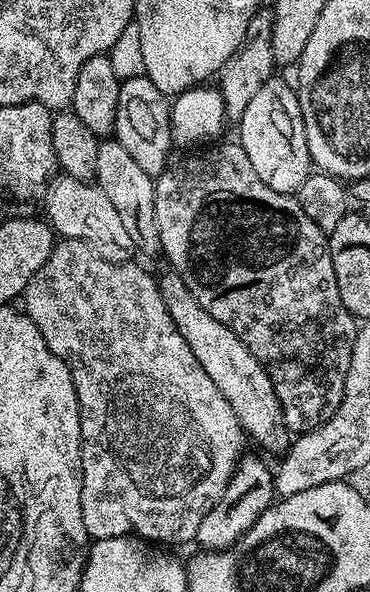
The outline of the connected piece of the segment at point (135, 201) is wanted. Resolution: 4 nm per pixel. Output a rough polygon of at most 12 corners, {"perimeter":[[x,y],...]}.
{"perimeter":[[116,138],[100,141],[97,187],[138,249],[161,247],[154,177]]}

